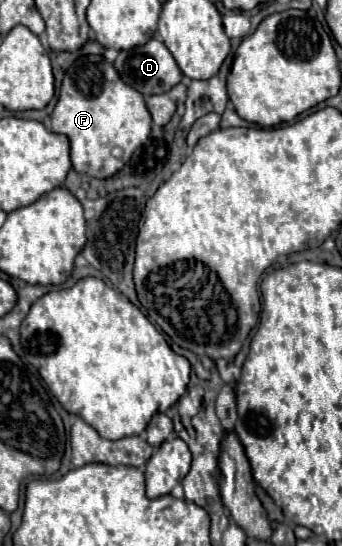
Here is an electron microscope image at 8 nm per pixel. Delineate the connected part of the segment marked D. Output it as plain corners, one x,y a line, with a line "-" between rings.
151,38
143,46
121,50
113,64
121,78
143,96
163,94
183,78
175,58
157,38

